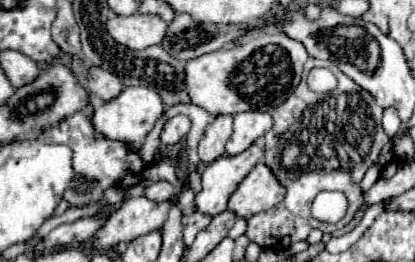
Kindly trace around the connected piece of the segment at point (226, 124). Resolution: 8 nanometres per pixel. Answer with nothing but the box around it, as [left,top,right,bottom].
[199,116,233,164]

